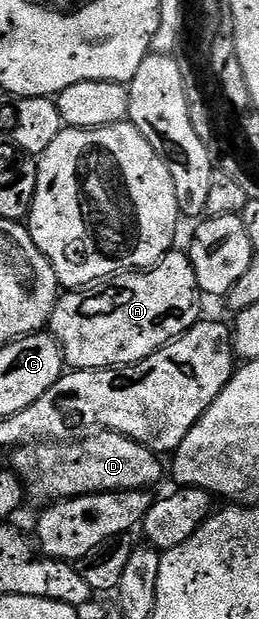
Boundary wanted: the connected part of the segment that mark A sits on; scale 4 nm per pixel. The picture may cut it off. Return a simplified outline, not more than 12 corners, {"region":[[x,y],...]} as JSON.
{"region":[[172,249],[67,289],[50,334],[68,368],[124,367],[197,322]]}

